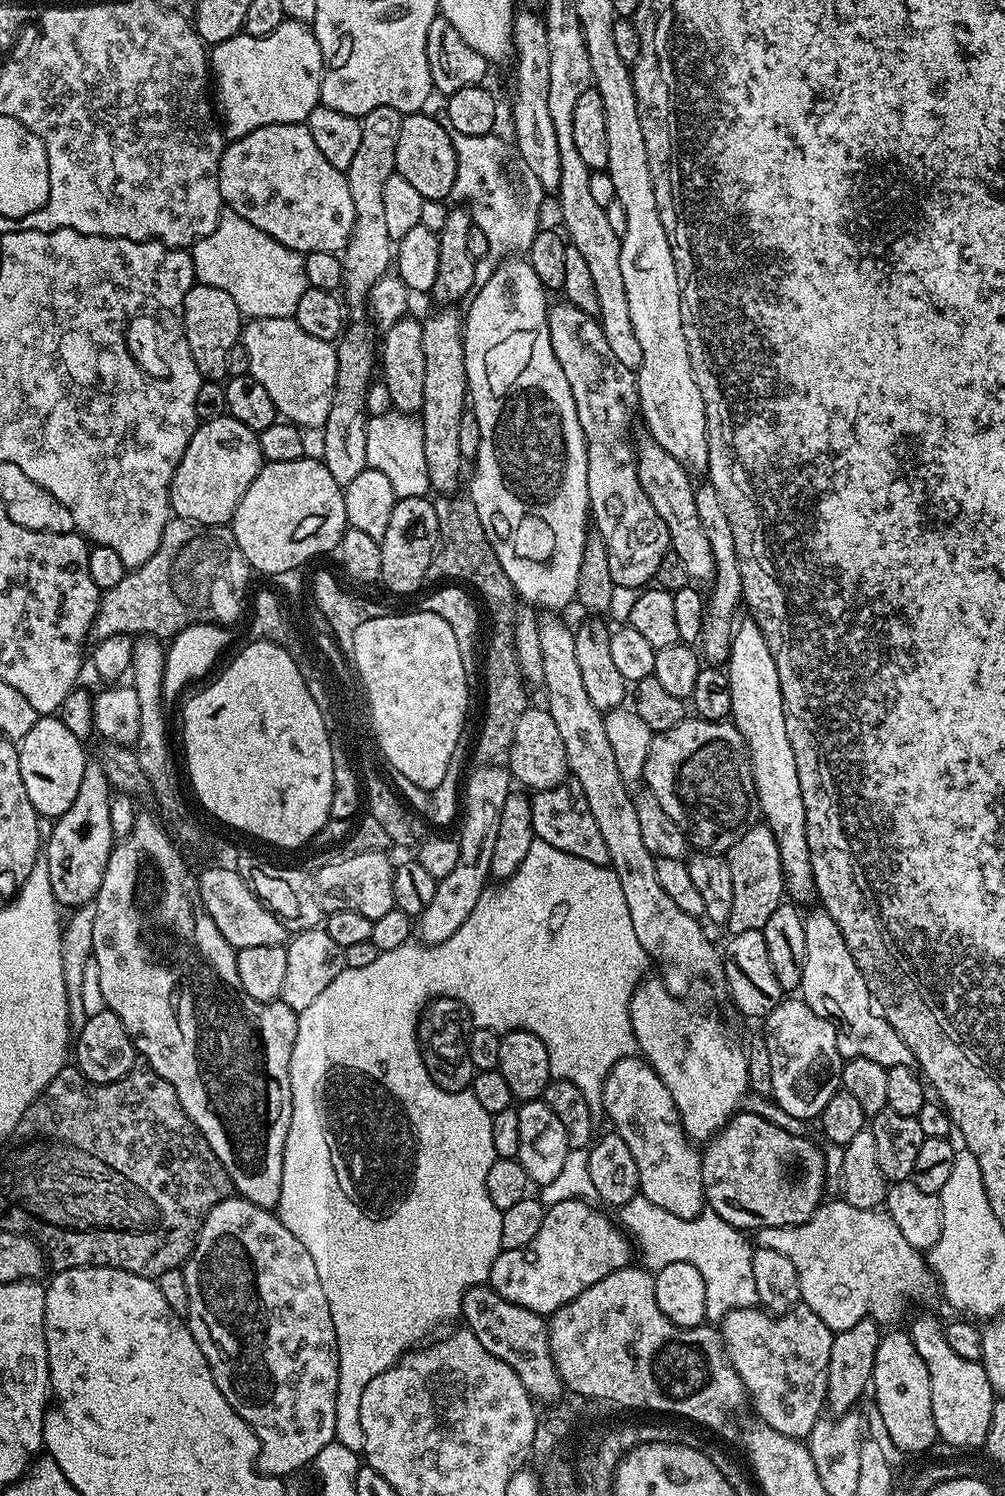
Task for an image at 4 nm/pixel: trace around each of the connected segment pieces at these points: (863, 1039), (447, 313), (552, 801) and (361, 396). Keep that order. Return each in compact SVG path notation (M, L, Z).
M823 910L807 913L804 916L804 933L806 962L802 966L798 992L818 1018L831 1020L841 1057L844 1060L870 1058L870 1062L878 1062L878 1066L887 1069L898 1066L916 1068L910 1046L902 1042L894 1026L890 1026L890 1022L886 1022L884 1015L878 1011L866 986L866 978L862 978L862 970L858 970L850 954L850 946L846 946L846 938L842 938L842 930L838 930L838 922L834 922L834 918Z
M440 306L435 310L437 312L430 313L422 320L426 375L418 419L422 426L423 453L431 491L436 494L452 494L459 489L456 487L460 484L460 467L466 464L458 439L460 424L470 400L464 357L464 316L456 306Z
M569 778L550 790L532 792L530 799L530 822L534 824L536 839L550 842L554 850L574 854L574 858L586 858L586 862L601 866L608 864L606 842L602 842L598 822L594 822L594 814L590 814L590 806L586 803L586 794L582 794L582 786L578 786L576 780Z
M349 323L345 327L338 343L336 344L336 361L338 362L338 374L336 375L336 393L334 394L334 402L330 406L330 418L326 418L322 429L324 435L324 456L322 455L322 463L326 466L326 470L330 470L330 474L334 477L334 482L338 482L341 486L354 482L355 476L362 474L362 470L368 467L366 456L366 430L369 419L368 413L368 385L373 383L374 376L372 371L376 372L378 368L378 336L371 332L368 328L363 328L360 324Z

